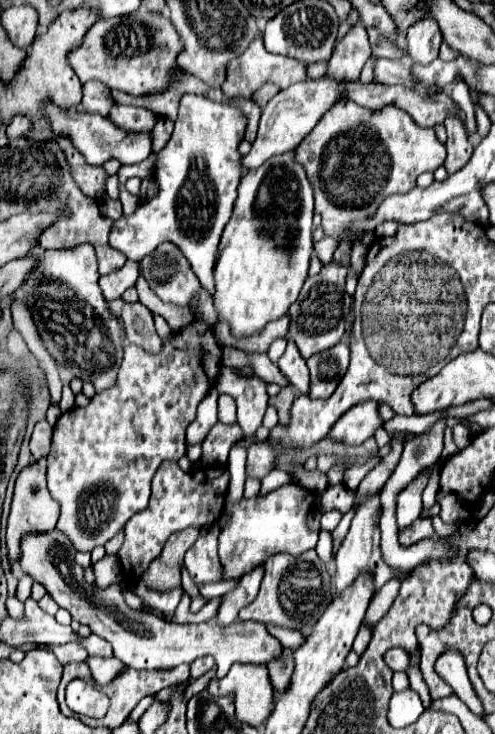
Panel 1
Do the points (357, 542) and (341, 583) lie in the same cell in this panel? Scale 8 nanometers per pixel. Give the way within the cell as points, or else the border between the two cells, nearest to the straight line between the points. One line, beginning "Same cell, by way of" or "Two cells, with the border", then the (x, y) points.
Same cell, by way of (348, 563)

